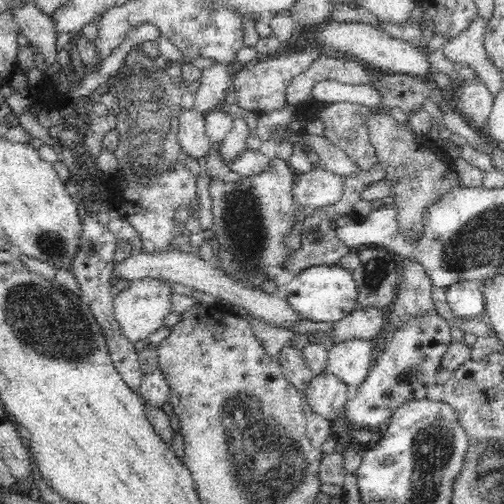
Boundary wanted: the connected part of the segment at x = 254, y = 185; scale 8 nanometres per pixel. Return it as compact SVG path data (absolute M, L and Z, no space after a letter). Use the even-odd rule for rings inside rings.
M276 155L266 169L242 178L236 183L225 182L220 178L210 181L208 189L212 199L213 223L209 237L220 246L220 250L215 254L217 262L214 264L230 278L259 288L265 278L270 278L267 274L269 267L284 269L286 260L290 260L290 256L294 254L285 246L285 240L297 222L297 206L293 197L290 197L296 175L288 161Z

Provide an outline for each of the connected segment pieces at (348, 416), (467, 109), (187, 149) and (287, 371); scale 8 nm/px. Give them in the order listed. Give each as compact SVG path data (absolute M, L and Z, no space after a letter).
M436 310L402 321L387 337L382 352L376 356L366 380L351 392L344 408L345 419L352 430L370 430L385 426L394 411L414 399L426 399L427 390L440 382L440 360L452 344L450 324Z
M480 77L465 80L458 95L455 96L454 104L472 122L472 127L481 134L488 126L494 96L490 89L484 85Z
M182 107L179 112L178 143L180 143L181 152L193 156L202 165L208 151L214 146L205 131L205 115L205 113L201 113L194 108Z
M286 345L279 350L277 358L286 379L303 393L306 387L310 386L311 378L314 378L314 374L304 360L303 353L300 353L296 347Z

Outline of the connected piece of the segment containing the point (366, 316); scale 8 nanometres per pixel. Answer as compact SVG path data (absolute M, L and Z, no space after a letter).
M356 309L352 314L348 314L338 320L332 326L329 332L329 339L325 342L327 349L332 348L334 344L344 342L346 339L362 338L372 339L383 332L384 324L383 311L372 309Z

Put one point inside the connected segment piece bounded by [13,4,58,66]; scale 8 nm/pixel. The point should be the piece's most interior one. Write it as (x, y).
(39, 29)

